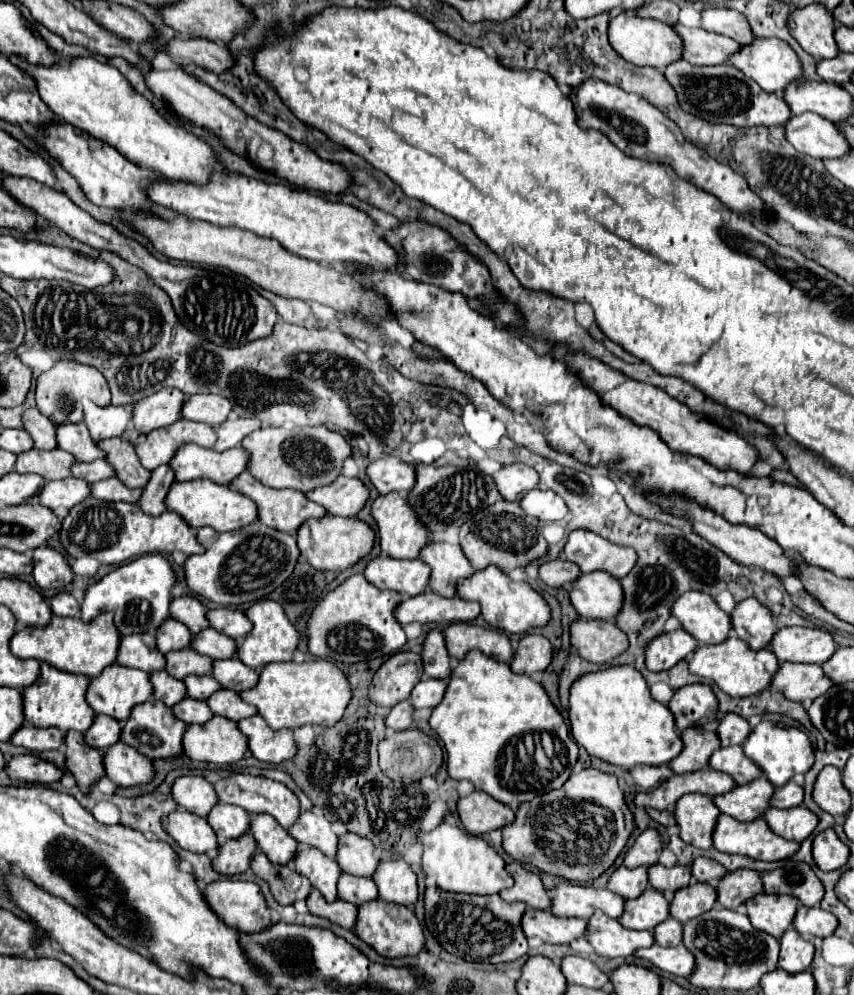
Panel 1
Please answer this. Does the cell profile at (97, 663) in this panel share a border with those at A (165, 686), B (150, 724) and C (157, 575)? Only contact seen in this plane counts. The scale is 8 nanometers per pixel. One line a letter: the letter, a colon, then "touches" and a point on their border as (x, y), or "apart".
A: apart
B: apart
C: touches (100, 614)

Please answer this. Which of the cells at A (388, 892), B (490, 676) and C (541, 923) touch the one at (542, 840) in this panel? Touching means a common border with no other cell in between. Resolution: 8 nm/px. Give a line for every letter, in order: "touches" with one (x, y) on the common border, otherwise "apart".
A: apart
B: touches (527, 801)
C: apart

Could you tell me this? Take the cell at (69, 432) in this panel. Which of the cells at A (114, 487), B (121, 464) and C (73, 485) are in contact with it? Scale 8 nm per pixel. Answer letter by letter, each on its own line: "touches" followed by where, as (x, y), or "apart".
A: apart
B: touches (101, 450)
C: apart

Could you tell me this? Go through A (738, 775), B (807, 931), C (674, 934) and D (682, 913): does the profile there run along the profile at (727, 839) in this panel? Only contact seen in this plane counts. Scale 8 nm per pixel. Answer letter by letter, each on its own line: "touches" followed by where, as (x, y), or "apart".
A: apart
B: apart
C: apart
D: apart

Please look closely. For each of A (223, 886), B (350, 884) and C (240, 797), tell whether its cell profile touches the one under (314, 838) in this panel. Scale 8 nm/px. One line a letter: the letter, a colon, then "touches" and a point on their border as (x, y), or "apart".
A: apart
B: apart
C: touches (294, 820)

